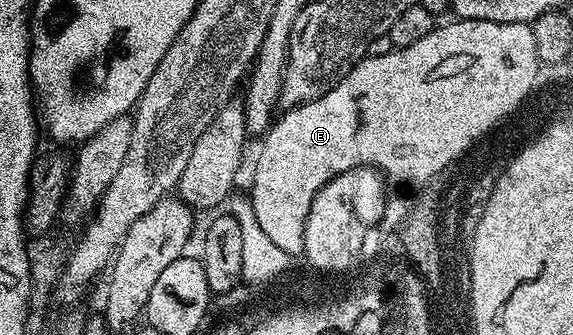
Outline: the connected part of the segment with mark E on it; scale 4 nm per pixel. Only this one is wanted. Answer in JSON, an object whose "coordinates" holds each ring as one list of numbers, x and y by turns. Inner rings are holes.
{"coordinates":[[451,20,445,26,437,25,418,44,410,44,401,48,393,48,386,56,364,57,339,84,330,92,326,92,323,98,307,102,305,106,298,106,295,110,284,110,281,118,269,125,263,135,264,147,260,150,260,155,256,158,256,171,252,174,252,192,250,199,253,204,254,214,262,226,262,231,266,232,270,239,284,252,291,256,296,256,304,249,304,229,308,213,312,207,315,194,323,188,333,175,346,172,348,169,356,169,359,166,375,167,376,170,386,174,392,170,396,178,404,178,408,182,420,182,420,178,428,178,432,170,440,170,448,158,453,158,455,154,460,154,484,126,492,126,500,115,512,110,516,106,521,95,528,90,529,83,534,83,534,78,538,75,538,59,536,57,536,41,532,35,531,25,523,22,491,22,490,20]]}

